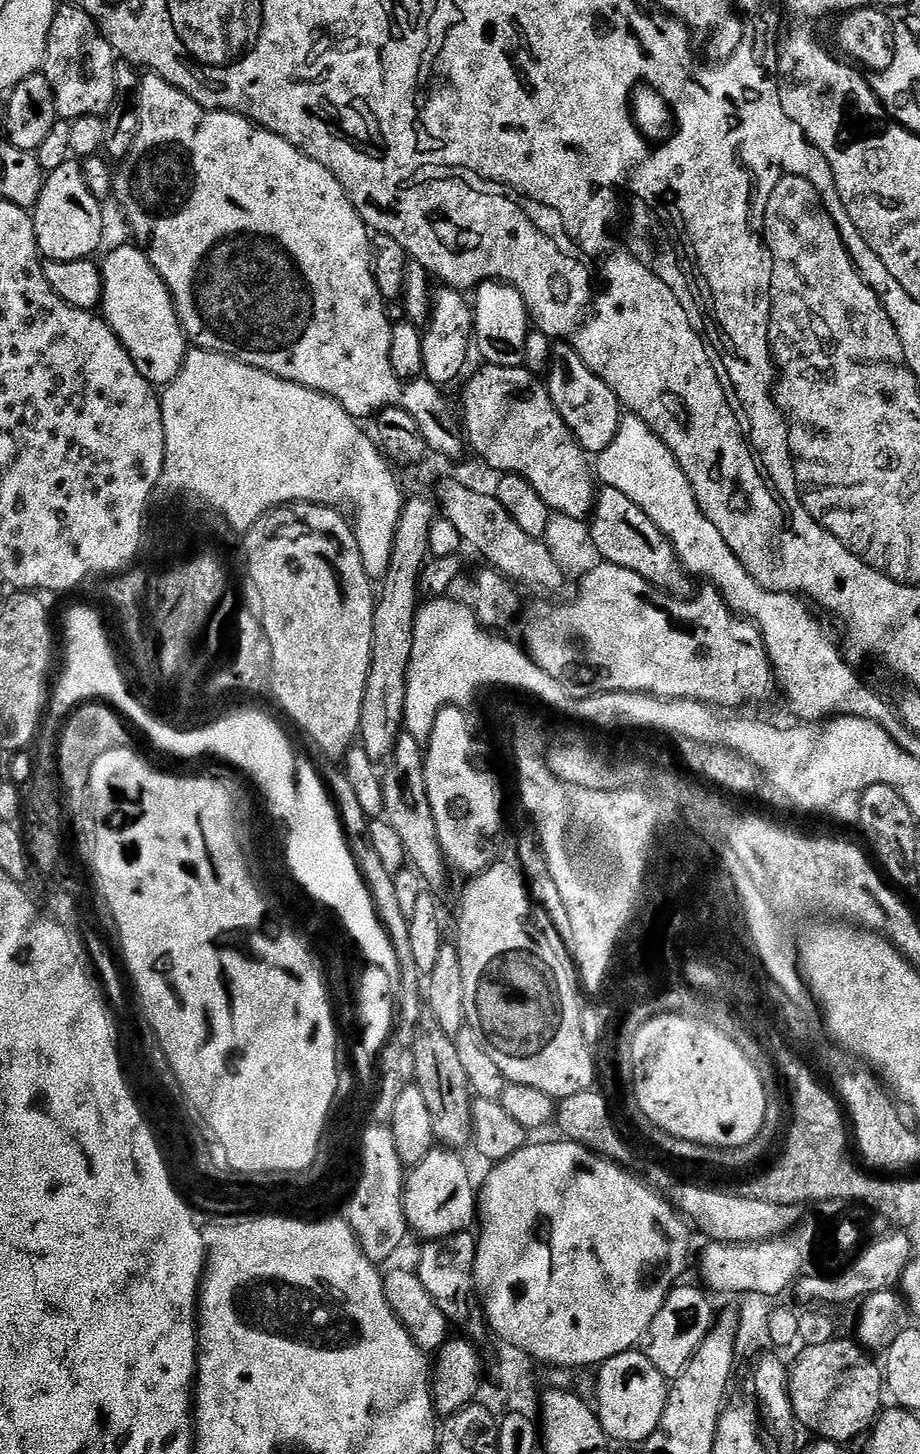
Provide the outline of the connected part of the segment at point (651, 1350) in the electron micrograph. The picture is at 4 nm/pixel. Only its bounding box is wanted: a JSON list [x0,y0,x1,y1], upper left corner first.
[642,1286,714,1378]

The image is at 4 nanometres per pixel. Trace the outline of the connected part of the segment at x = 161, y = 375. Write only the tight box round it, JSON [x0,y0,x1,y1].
[102,244,190,386]

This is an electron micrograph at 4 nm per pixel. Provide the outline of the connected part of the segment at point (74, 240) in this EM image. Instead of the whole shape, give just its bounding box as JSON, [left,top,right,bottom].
[31,159,104,262]

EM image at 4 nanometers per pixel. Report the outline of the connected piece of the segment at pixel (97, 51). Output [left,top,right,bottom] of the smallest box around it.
[41,7,116,122]

